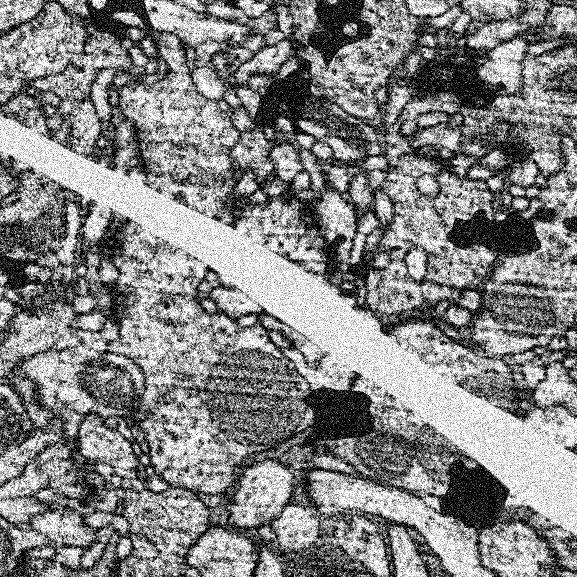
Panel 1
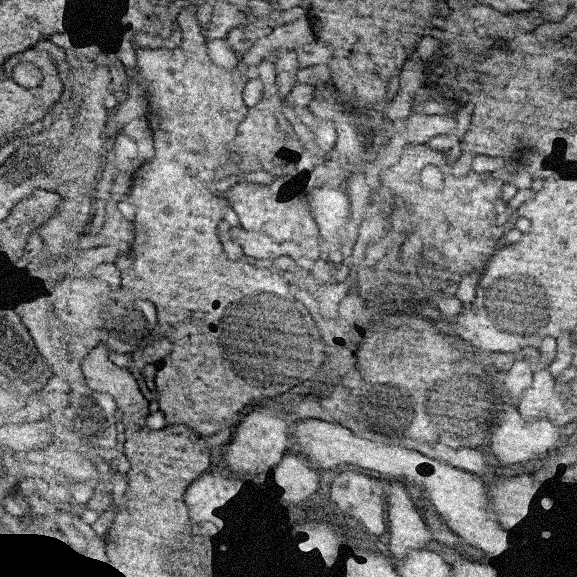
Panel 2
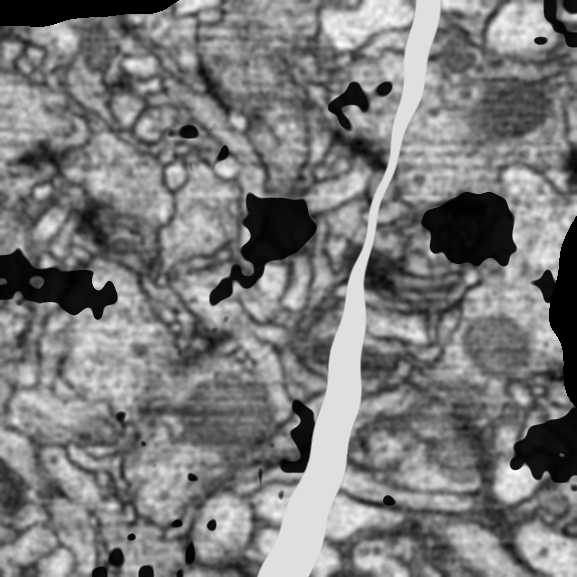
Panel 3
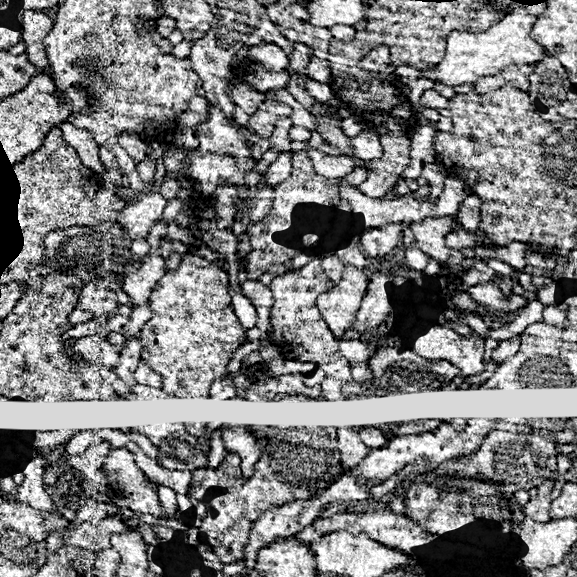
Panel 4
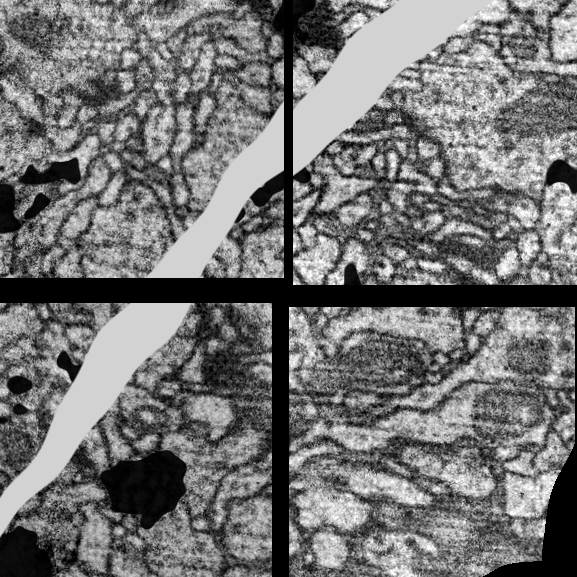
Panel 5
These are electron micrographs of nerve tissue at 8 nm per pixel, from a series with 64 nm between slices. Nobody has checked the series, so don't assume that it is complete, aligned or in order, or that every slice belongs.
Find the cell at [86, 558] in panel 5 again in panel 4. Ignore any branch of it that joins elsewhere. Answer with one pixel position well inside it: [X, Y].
[131, 546]

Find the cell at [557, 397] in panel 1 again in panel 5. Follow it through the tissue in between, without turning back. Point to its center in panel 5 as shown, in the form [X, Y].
[555, 456]

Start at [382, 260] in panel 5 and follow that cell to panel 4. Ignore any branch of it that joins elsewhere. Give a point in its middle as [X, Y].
[403, 381]

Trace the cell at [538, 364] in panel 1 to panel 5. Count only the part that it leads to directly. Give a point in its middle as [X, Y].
[523, 464]

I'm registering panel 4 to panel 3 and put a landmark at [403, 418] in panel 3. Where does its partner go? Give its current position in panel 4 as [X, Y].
[442, 466]

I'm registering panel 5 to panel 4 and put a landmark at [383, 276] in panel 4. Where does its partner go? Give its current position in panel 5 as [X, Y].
[357, 239]

